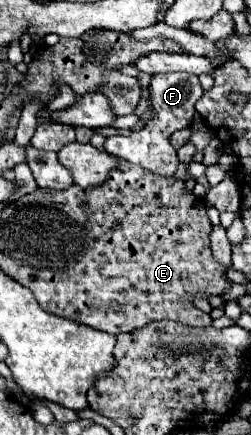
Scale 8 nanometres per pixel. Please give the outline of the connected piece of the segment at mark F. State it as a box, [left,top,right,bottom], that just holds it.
[106,73,204,177]

